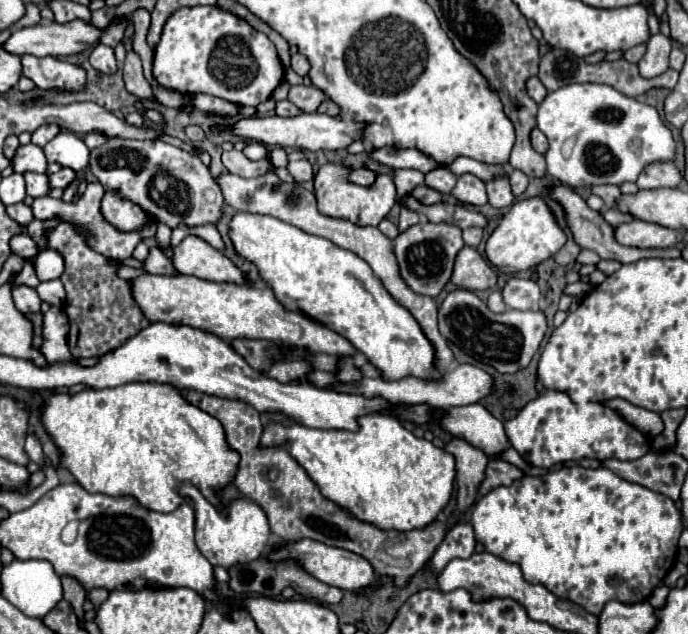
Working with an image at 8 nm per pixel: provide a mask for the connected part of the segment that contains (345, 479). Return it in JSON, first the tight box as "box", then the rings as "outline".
{"box":[260,415,454,529],"outline":[[[388,415],[358,417],[358,431],[324,431],[264,421],[260,447],[270,443],[284,445],[324,497],[380,529],[422,529],[438,517],[452,495],[454,457],[430,441],[414,437]]]}

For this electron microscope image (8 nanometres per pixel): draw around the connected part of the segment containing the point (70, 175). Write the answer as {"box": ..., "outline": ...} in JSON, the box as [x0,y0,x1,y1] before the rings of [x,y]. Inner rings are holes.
{"box":[50,167,76,189],"outline":[[[62,167],[58,173],[50,175],[50,185],[52,185],[52,187],[66,189],[74,179],[76,179],[76,171],[72,171],[72,169],[68,169],[68,167]]]}

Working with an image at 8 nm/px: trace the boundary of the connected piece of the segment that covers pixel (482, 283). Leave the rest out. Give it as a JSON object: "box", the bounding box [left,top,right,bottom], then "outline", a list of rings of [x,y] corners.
{"box":[450,247,496,291],"outline":[[[464,247],[456,255],[454,273],[450,279],[456,287],[476,291],[476,289],[490,289],[496,285],[496,273],[490,269],[488,261],[482,253],[474,247]]]}

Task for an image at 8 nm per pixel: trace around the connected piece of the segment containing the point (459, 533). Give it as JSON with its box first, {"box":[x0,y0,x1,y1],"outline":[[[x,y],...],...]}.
{"box":[428,523,476,573],"outline":[[[458,523],[446,533],[444,541],[434,551],[428,567],[430,567],[432,573],[440,573],[450,559],[454,559],[454,557],[462,557],[462,559],[470,557],[474,553],[474,547],[476,547],[476,537],[474,537],[472,525]]]}

